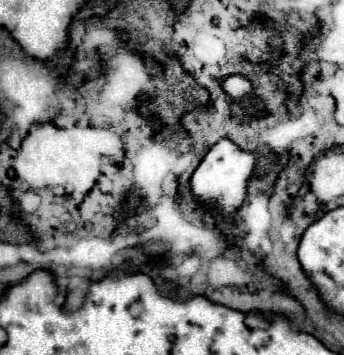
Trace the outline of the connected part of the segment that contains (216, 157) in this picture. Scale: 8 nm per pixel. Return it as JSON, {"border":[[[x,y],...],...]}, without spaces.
{"border":[[[221,139],[215,147],[209,149],[209,153],[203,157],[197,171],[193,173],[191,191],[197,199],[205,201],[209,207],[217,207],[221,211],[221,215],[231,219],[235,215],[237,207],[245,199],[247,181],[253,177],[253,169],[255,169],[255,155],[253,153],[245,153],[235,143]]]}

